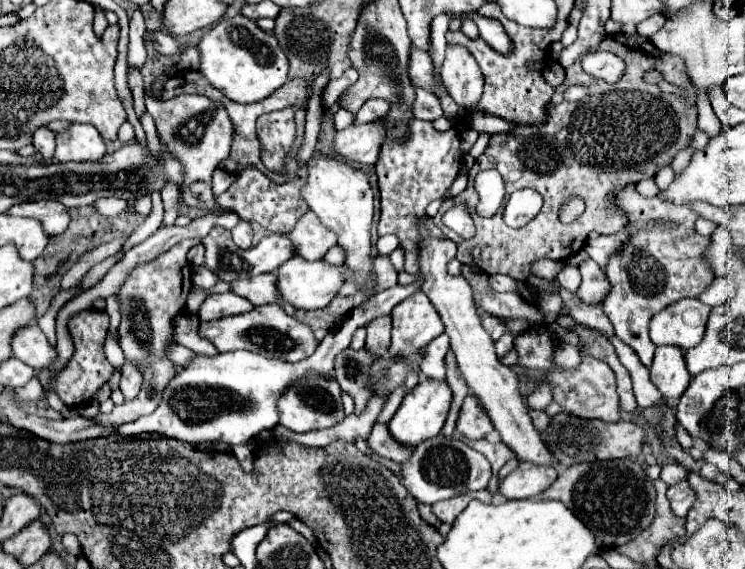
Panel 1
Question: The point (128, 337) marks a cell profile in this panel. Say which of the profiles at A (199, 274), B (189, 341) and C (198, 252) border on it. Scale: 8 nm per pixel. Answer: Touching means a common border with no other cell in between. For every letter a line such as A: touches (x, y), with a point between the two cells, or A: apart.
A: touches (191, 276)
B: touches (173, 321)
C: touches (187, 253)

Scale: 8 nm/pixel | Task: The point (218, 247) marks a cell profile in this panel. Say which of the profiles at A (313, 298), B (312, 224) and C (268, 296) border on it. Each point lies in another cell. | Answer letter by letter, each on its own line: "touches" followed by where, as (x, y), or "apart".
A: touches (281, 264)
B: touches (291, 244)
C: touches (252, 276)

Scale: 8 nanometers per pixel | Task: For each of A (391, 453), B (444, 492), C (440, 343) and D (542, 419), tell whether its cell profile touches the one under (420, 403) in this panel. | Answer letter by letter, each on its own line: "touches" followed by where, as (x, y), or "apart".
A: touches (395, 439)
B: touches (425, 440)
C: touches (433, 379)
D: apart

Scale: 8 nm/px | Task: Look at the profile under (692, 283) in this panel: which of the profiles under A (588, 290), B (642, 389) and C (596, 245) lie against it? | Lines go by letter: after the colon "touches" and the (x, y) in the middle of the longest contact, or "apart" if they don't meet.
A: touches (610, 286)
B: touches (633, 350)
C: touches (619, 249)

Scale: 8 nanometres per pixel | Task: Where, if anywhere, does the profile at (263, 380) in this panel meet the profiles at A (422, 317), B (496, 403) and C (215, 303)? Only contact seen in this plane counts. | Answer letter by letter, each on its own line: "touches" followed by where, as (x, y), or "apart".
A: touches (403, 300)
B: touches (424, 279)
C: apart

